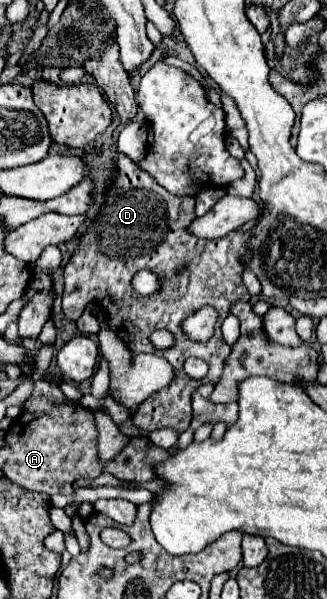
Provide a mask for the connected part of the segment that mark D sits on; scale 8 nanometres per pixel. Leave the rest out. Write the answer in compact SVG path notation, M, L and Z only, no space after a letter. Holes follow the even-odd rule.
M116 154L116 166L120 170L116 184L108 192L108 200L102 206L96 220L84 232L74 250L70 262L64 268L64 294L62 312L68 320L82 316L88 302L98 302L108 318L110 328L126 342L134 354L158 354L174 366L174 380L164 390L148 396L136 410L132 422L146 430L172 428L184 432L192 420L192 394L202 384L186 376L182 362L188 356L196 356L208 362L210 370L222 370L232 348L222 338L222 322L230 312L230 304L236 300L250 300L248 290L242 284L242 258L250 256L248 240L252 232L232 232L224 238L206 240L190 234L190 222L194 216L194 198L176 196L164 190L148 172L140 170L128 156ZM148 268L160 278L160 290L150 296L138 296L130 280L138 270ZM210 304L218 310L220 318L214 336L204 344L194 344L184 338L180 322L184 314ZM154 330L168 330L174 336L174 344L166 350L156 348L150 342Z

